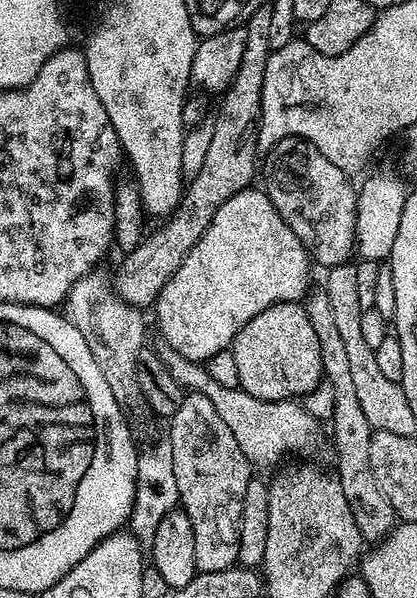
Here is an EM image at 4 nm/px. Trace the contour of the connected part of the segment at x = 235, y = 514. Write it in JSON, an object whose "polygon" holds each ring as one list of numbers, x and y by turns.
{"polygon":[[199,391,186,393,180,409,168,419,170,448,172,449,172,473,176,473,176,489,181,510,192,521,192,533,196,537,196,565,199,571,219,571,239,563,251,569,257,568,264,557,264,545,268,541,268,493,265,482,254,479,250,483,252,464,244,457,232,429,216,413,212,401]]}

